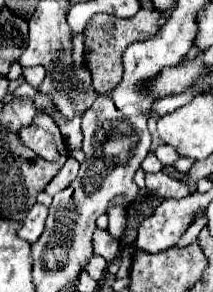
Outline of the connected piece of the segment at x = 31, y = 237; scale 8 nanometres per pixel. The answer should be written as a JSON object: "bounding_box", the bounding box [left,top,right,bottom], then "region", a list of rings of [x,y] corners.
{"bounding_box":[19,204,47,244],"region":[[[35,204],[35,206],[29,210],[29,214],[27,214],[27,218],[25,218],[25,222],[23,222],[23,228],[19,230],[19,238],[27,240],[29,244],[37,242],[39,236],[41,236],[41,232],[43,232],[46,218],[47,208],[41,206],[41,204]]]}

